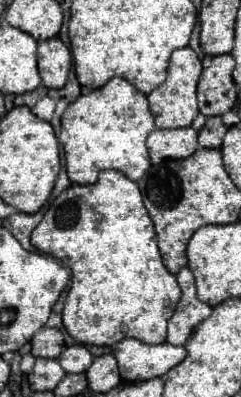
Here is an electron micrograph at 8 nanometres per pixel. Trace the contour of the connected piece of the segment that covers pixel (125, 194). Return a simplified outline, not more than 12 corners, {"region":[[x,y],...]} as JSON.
{"region":[[71,184],[31,246],[79,344],[163,344],[181,298],[138,184]]}

